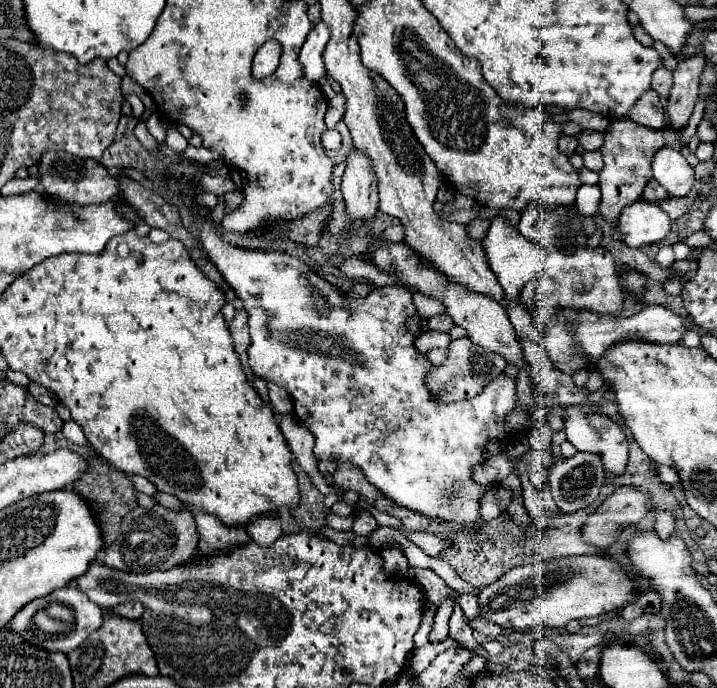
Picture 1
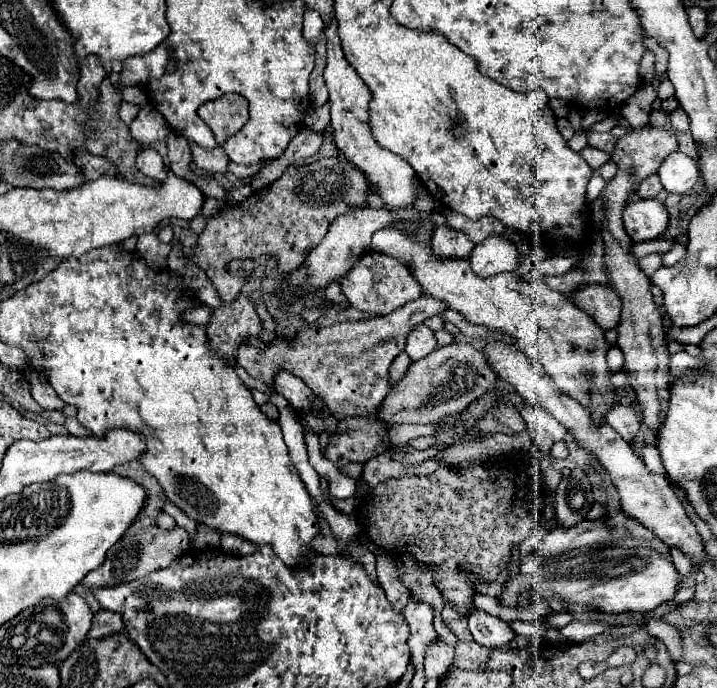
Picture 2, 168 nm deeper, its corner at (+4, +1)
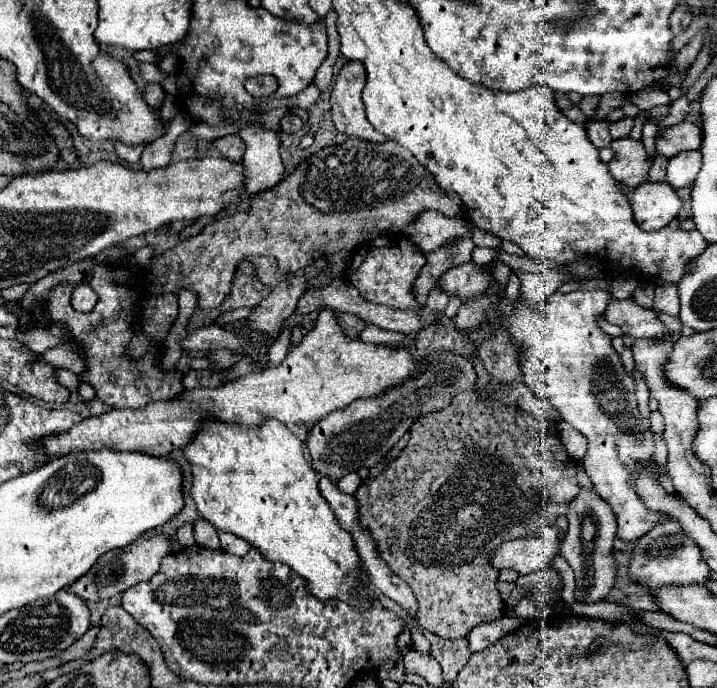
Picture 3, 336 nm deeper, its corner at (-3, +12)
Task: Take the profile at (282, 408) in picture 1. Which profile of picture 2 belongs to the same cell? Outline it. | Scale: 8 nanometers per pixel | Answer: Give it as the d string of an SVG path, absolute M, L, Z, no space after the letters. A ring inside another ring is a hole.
M422 295L416 301L368 321L340 323L326 329L302 329L296 337L280 337L266 351L258 353L254 347L242 349L238 363L250 377L267 385L273 383L278 367L296 373L313 393L320 397L330 415L342 417L376 417L380 403L388 395L388 367L392 359L404 351L406 337L412 329L422 325L428 317L444 311L446 305L440 299Z

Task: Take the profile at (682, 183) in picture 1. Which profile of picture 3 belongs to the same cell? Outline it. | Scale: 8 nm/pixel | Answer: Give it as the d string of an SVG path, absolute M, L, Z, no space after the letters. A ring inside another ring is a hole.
M681 152L669 160L667 182L673 188L683 188L693 184L701 168L701 152Z

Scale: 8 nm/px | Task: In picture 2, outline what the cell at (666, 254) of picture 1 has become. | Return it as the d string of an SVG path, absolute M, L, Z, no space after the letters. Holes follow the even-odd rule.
M652 253L652 255L646 255L640 259L640 267L642 271L650 277L658 267L662 265L662 253Z

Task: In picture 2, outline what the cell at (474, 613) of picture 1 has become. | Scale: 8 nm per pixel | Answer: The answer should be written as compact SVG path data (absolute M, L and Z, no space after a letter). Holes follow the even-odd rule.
M482 609L472 611L472 615L468 617L468 627L474 639L486 647L504 647L516 635L506 621L492 617Z

